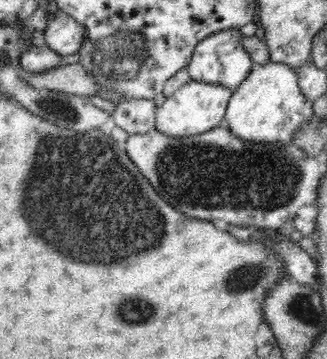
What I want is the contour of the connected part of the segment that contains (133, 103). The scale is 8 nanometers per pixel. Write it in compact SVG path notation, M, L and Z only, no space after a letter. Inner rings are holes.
M130 99L115 107L112 119L129 135L143 135L155 128L157 108L153 100Z

